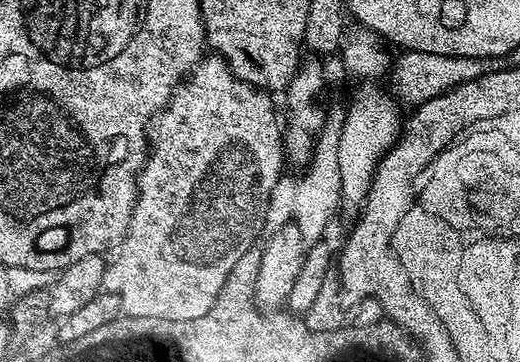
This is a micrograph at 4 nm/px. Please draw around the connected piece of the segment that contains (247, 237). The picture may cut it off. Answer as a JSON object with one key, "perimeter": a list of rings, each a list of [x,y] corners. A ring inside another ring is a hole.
{"perimeter":[[[205,55],[184,82],[178,85],[168,105],[153,116],[147,130],[151,152],[137,179],[139,196],[131,215],[129,234],[116,250],[117,258],[111,261],[111,281],[113,277],[111,292],[119,297],[121,313],[124,316],[142,317],[152,321],[190,321],[207,315],[215,299],[219,299],[219,291],[223,291],[223,283],[227,283],[227,275],[231,275],[231,267],[235,267],[235,263],[239,263],[239,259],[243,259],[243,255],[247,255],[247,251],[258,244],[257,236],[260,235],[261,228],[264,230],[267,225],[269,200],[273,194],[273,188],[277,180],[283,176],[281,164],[285,165],[287,161],[283,144],[283,125],[280,120],[277,122],[277,109],[269,97],[272,96],[266,90],[257,89],[245,81],[240,81],[223,58],[216,55]],[[221,205],[225,205],[225,213],[229,213],[229,225],[237,229],[237,233],[233,233],[233,245],[217,245],[217,237],[213,237],[213,233],[205,233],[205,229],[209,229],[209,221],[217,221],[217,217],[221,217]]]}

